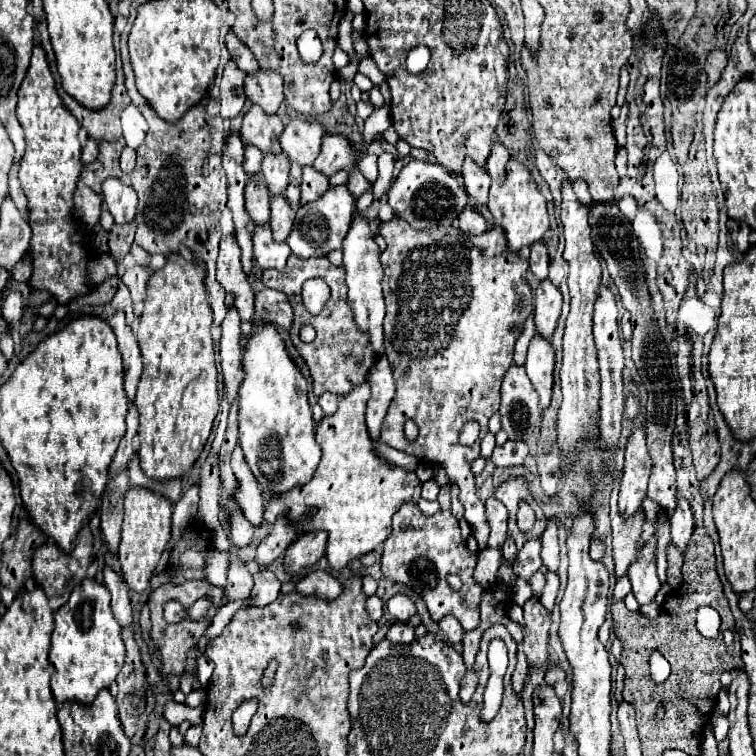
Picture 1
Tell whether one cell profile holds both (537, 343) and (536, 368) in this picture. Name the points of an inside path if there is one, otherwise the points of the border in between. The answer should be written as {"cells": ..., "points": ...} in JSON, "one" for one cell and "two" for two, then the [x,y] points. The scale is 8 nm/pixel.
{"cells":"one","points":[[533,356]]}

